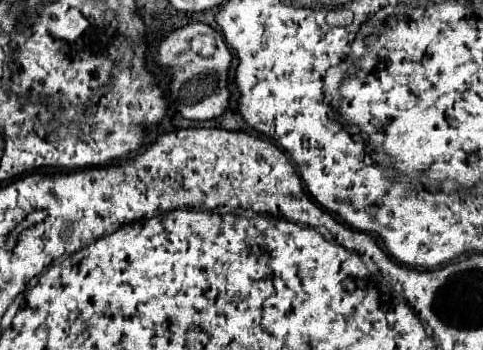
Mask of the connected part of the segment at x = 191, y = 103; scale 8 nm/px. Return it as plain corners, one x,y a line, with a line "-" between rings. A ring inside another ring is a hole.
190,23
186,27
176,29
174,33
170,33
158,49
158,63
166,65
172,69
172,85
170,85
170,103
186,117
186,119
196,119
196,121
206,121
206,119
214,119
220,117
222,113
226,113
226,109
230,107
230,67
232,67
232,53
228,49
228,45
224,43
224,37
212,29
206,23
-
196,35
212,35
216,39
216,53
212,57
198,57
196,53
192,53
190,49
190,41

